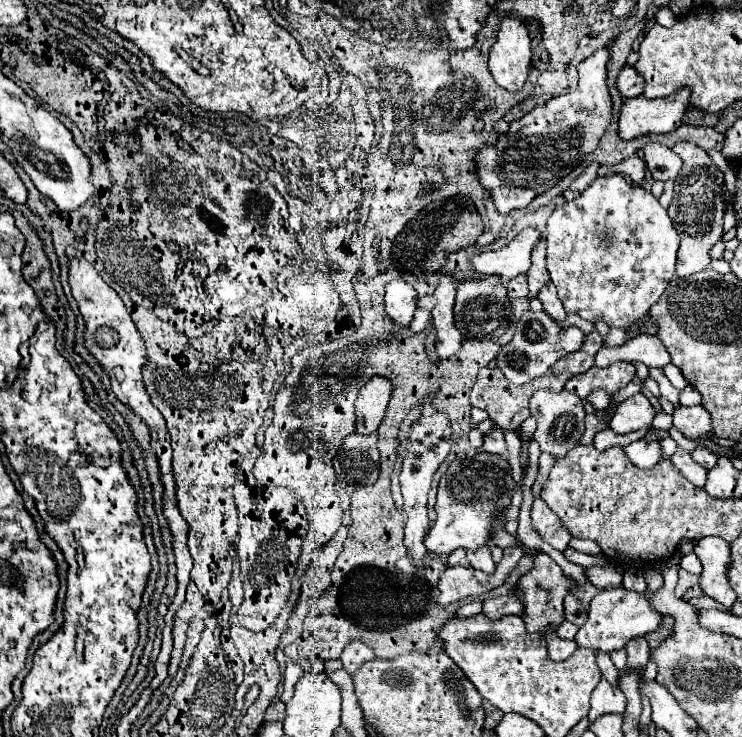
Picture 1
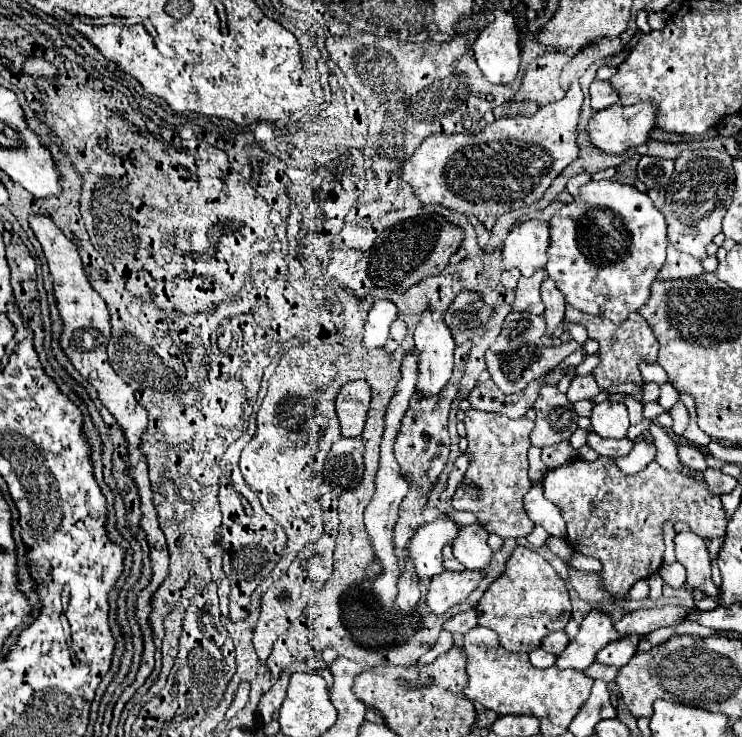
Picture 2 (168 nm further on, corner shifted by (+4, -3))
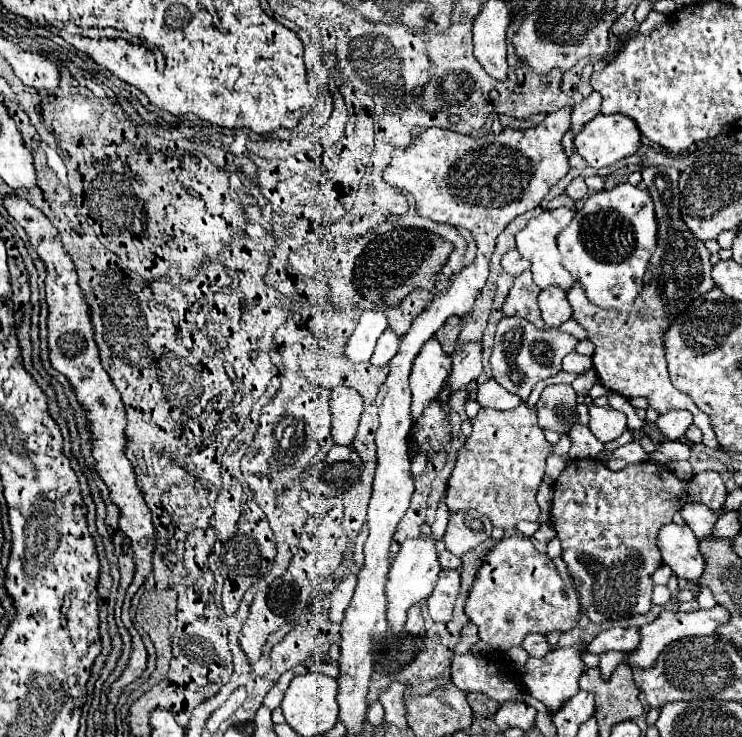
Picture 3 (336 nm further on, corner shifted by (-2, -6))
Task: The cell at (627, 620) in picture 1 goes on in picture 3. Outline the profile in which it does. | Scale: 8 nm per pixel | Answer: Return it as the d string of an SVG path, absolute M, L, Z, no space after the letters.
M576 645L576 647L558 647L552 653L548 653L546 657L530 657L526 661L526 665L520 669L520 681L524 685L524 689L528 689L528 693L532 697L536 697L540 703L544 703L548 715L554 715L570 697L574 697L578 693L578 679L582 675L582 671L586 667L582 667L580 661L580 653L586 651L586 645Z

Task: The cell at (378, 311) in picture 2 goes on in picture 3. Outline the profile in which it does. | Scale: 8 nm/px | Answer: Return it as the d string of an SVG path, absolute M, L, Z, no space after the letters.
M364 311L350 339L344 345L344 359L352 363L362 363L372 357L378 337L386 331L386 315L382 311Z

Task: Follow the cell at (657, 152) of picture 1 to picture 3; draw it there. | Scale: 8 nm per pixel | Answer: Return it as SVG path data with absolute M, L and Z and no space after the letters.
M646 167L642 169L642 181L646 183L650 197L654 201L656 221L658 221L658 241L656 251L650 255L648 271L644 275L644 287L640 289L634 305L622 309L604 309L586 297L584 289L576 283L568 291L568 301L574 309L572 319L576 319L586 331L588 339L594 343L594 369L604 387L626 399L644 397L652 409L666 413L670 409L688 409L698 415L700 411L692 399L680 393L672 383L666 369L664 357L664 331L676 321L680 313L696 299L714 287L710 277L710 253L704 241L696 239L680 215L680 173L672 167Z

